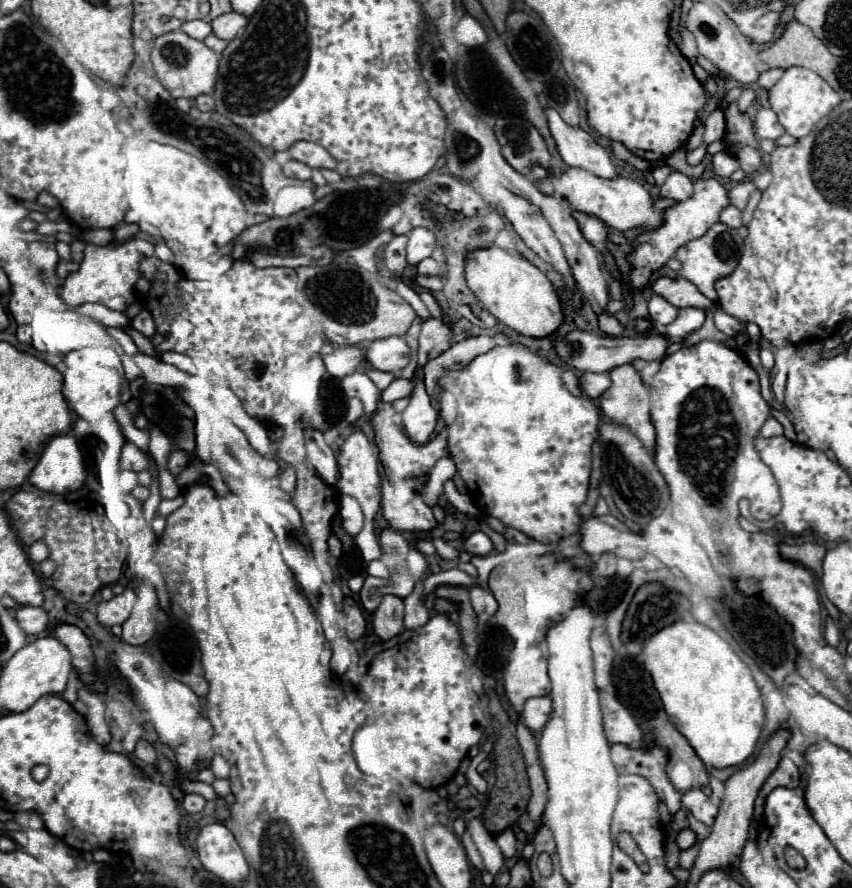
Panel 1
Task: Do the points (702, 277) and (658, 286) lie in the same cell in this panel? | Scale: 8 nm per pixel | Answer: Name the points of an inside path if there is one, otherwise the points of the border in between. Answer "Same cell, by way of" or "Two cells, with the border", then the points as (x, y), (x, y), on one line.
Two cells, with the border (678, 274), (686, 278), (686, 280), (690, 280), (706, 298), (709, 298), (716, 304)

